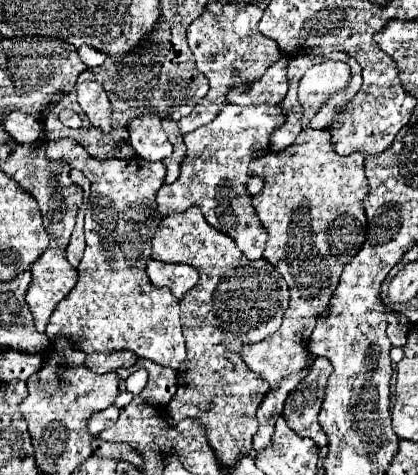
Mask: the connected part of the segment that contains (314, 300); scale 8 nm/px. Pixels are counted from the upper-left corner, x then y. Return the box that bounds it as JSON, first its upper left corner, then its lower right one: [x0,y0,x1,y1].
[242,126,368,388]

